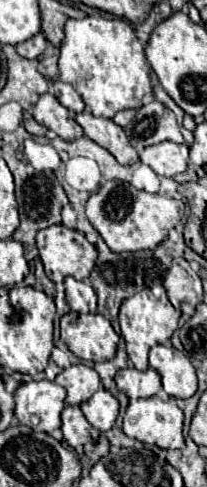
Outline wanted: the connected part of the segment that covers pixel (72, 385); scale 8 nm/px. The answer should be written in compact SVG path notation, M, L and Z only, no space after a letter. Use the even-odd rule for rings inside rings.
M72 364L70 368L64 368L54 382L68 392L66 404L72 406L86 402L94 392L102 388L96 370L88 364Z

